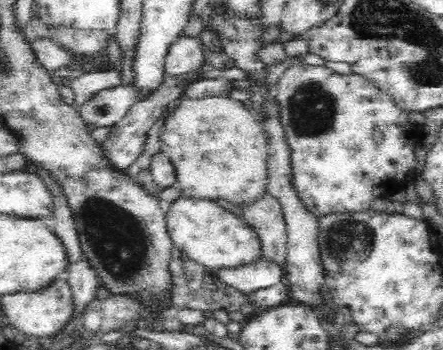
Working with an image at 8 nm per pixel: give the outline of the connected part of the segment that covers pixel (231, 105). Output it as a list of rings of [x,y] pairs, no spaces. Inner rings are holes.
[[[224,96],[183,99],[159,129],[161,151],[172,160],[176,169],[176,182],[186,196],[215,201],[224,199],[241,206],[253,202],[267,190],[267,141],[260,127],[260,118],[243,101]]]

